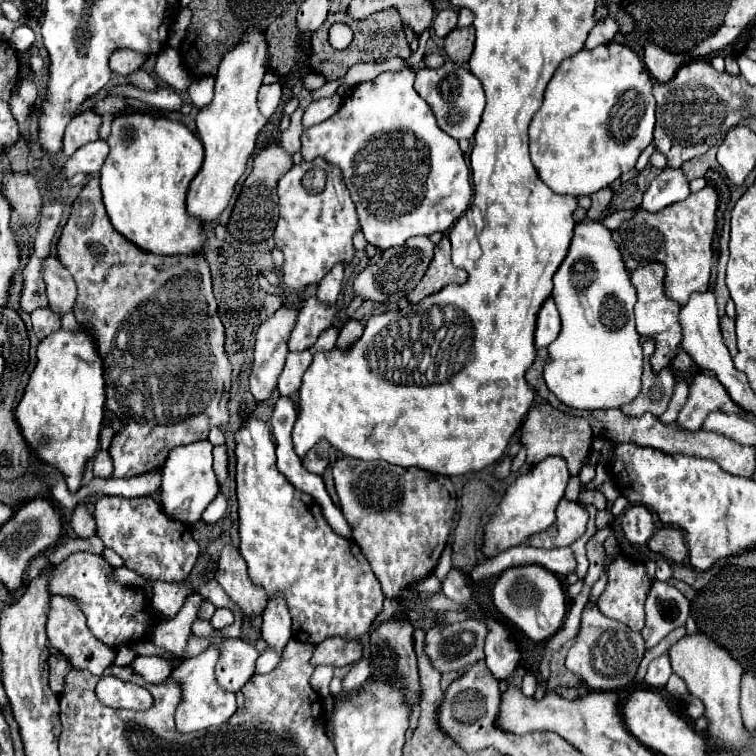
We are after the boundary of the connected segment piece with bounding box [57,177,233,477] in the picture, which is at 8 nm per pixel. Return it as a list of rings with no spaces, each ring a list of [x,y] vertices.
[[[93,177],[83,191],[79,193],[79,197],[75,199],[73,207],[71,207],[71,217],[63,229],[63,235],[57,243],[57,253],[59,253],[59,261],[63,263],[63,267],[73,275],[75,283],[77,283],[77,303],[75,303],[75,319],[81,327],[85,327],[87,331],[91,331],[97,353],[103,361],[103,377],[105,377],[105,389],[107,389],[107,399],[105,399],[105,407],[109,411],[113,411],[121,423],[123,429],[119,433],[115,433],[111,447],[109,447],[109,455],[113,459],[113,475],[111,477],[137,477],[137,475],[145,475],[151,471],[157,471],[163,467],[169,451],[173,447],[179,445],[187,445],[191,441],[201,441],[207,439],[209,429],[211,427],[221,427],[229,421],[229,391],[231,391],[231,373],[233,367],[227,359],[225,353],[225,327],[217,315],[217,301],[213,297],[213,289],[211,289],[211,277],[209,277],[209,263],[203,255],[197,257],[185,257],[185,255],[153,255],[153,253],[145,253],[141,251],[137,245],[133,245],[131,241],[127,241],[119,231],[115,231],[115,227],[109,223],[109,217],[105,213],[103,207],[103,197],[101,197],[101,189],[99,189],[99,179]]]

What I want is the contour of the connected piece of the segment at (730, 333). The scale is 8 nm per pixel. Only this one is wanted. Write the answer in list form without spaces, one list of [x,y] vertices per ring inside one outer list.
[[[723,317],[721,319],[721,333],[723,333],[723,339],[727,341],[727,347],[729,347],[729,351],[731,351],[731,355],[735,355],[737,353],[737,345],[735,345],[735,321],[731,319],[731,317]]]

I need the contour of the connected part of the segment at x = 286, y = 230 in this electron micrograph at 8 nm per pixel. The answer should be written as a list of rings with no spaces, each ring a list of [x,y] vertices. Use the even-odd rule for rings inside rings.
[[[323,157],[313,161],[301,161],[293,165],[279,179],[279,221],[273,233],[275,245],[283,251],[285,263],[281,269],[281,281],[287,291],[303,291],[309,285],[319,283],[333,265],[347,265],[353,257],[353,233],[359,229],[359,219],[347,185],[343,181],[341,169],[327,163]],[[311,167],[323,167],[327,173],[327,183],[321,193],[305,191],[301,179]]]

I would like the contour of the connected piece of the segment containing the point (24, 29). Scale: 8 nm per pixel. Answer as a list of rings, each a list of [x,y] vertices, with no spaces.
[[[27,25],[18,27],[13,32],[9,42],[15,50],[23,52],[26,51],[35,41],[35,34]]]

